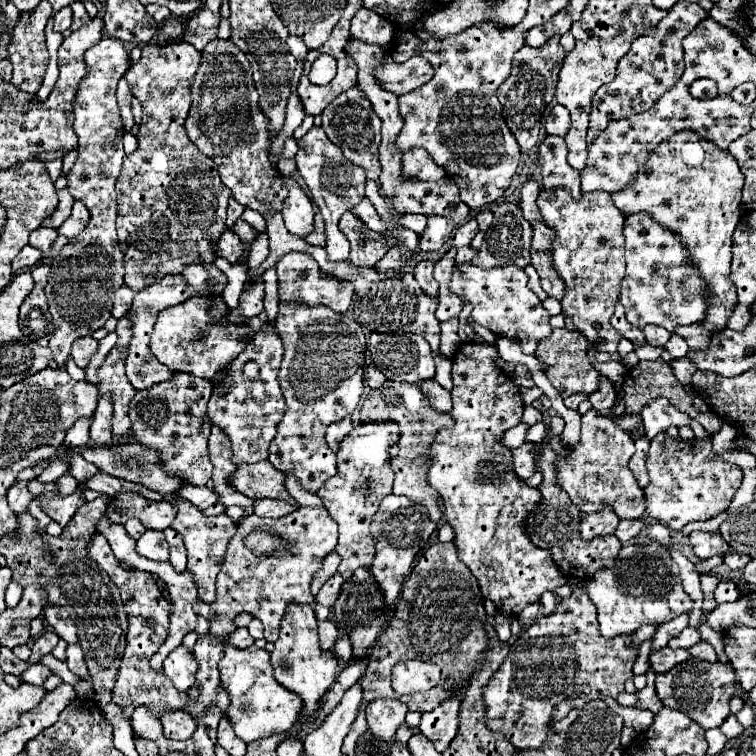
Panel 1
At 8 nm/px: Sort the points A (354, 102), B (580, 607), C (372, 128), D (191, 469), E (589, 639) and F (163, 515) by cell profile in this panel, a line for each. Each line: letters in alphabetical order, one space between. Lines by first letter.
A C
B E
D
F

